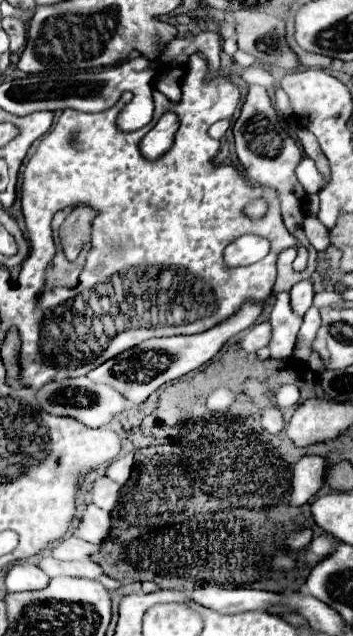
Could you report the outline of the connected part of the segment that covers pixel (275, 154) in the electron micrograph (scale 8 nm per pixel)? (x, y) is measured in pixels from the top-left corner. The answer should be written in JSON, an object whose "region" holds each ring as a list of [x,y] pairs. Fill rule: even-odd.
{"region":[[[248,84],[246,86],[246,100],[242,106],[242,112],[234,124],[234,138],[236,138],[236,154],[246,170],[246,174],[250,176],[250,182],[262,184],[262,186],[272,186],[274,190],[282,192],[282,218],[288,230],[292,230],[292,234],[296,234],[300,246],[304,246],[308,250],[308,266],[302,272],[294,272],[290,266],[280,268],[278,272],[278,280],[274,284],[274,294],[280,290],[290,290],[296,282],[310,278],[310,274],[314,272],[316,266],[316,250],[310,246],[310,242],[304,236],[302,230],[302,216],[304,216],[304,202],[306,202],[306,192],[300,186],[300,182],[294,176],[294,168],[298,166],[298,162],[302,160],[304,152],[302,148],[288,136],[286,130],[282,130],[282,124],[276,116],[276,110],[272,108],[270,96],[266,92],[264,86],[256,86],[256,84]]]}

